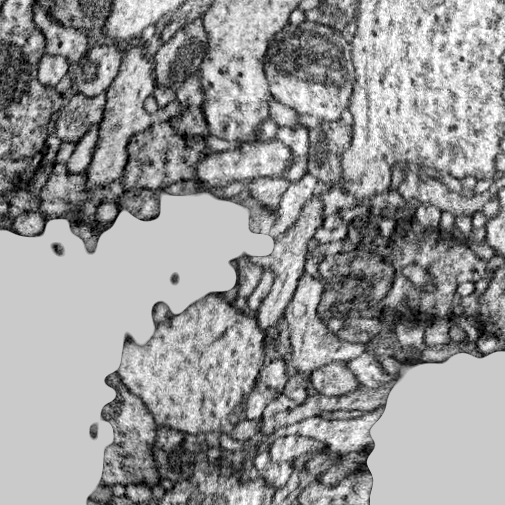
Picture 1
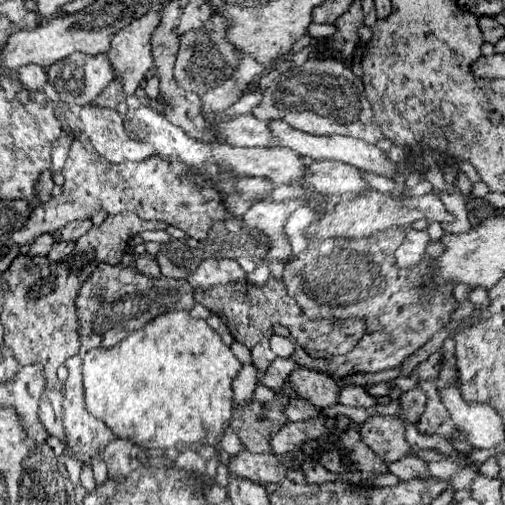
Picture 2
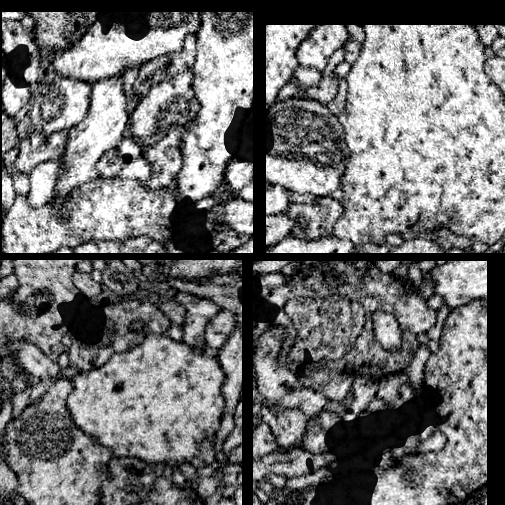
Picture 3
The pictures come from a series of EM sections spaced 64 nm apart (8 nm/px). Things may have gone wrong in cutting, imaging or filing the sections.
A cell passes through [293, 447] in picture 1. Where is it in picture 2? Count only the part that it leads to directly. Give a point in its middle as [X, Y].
[264, 469]

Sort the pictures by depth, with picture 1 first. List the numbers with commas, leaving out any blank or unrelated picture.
1, 3, 2

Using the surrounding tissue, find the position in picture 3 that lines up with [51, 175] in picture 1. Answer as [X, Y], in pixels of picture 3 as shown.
[9, 217]

